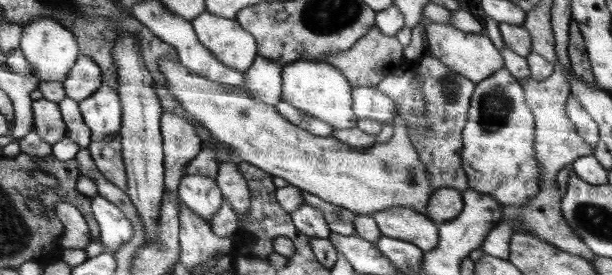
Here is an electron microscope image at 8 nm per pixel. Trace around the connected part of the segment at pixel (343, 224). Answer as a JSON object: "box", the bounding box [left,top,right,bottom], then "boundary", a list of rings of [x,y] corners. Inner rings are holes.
{"box":[302,190,356,235],"boundary":[[[302,190],[304,195],[304,202],[306,204],[316,207],[318,210],[321,210],[325,221],[329,229],[333,233],[341,233],[343,235],[353,235],[356,233],[354,228],[354,219],[356,214],[344,207],[339,205],[333,205],[327,201],[323,201],[320,197],[313,195],[307,191]]]}

